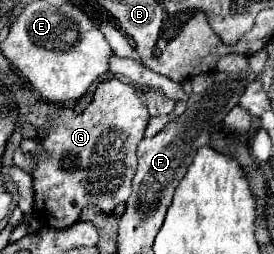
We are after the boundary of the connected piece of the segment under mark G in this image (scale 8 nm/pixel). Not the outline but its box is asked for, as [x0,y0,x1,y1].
[30,79,148,229]

